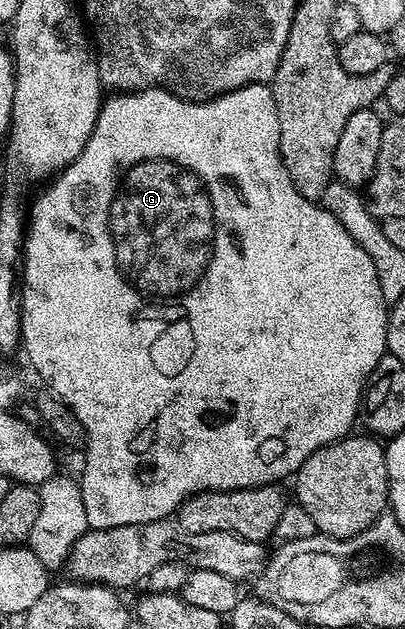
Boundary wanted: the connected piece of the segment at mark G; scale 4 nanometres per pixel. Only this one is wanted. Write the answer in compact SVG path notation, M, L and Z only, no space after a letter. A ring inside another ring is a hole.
M254 84L254 85L252 85L252 86L244 86L244 87L243 87L243 88L239 88L239 89L238 89L238 90L232 90L232 91L231 91L231 92L227 92L227 93L226 93L226 94L219 94L219 95L217 95L217 97L215 97L215 98L211 98L211 99L208 99L208 100L186 100L186 99L184 99L184 98L181 98L181 97L179 97L179 96L178 96L178 94L173 94L173 93L171 93L171 92L170 92L170 91L169 91L169 90L163 90L163 89L160 89L160 88L150 88L150 89L147 89L147 90L130 90L130 91L128 91L128 92L117 92L117 93L114 93L114 94L113 94L113 95L112 95L112 96L109 96L109 97L106 97L106 98L105 98L105 99L104 99L104 101L102 101L102 104L101 104L101 111L100 111L100 112L99 112L99 116L98 116L98 117L97 117L97 123L96 123L96 124L95 124L95 128L94 128L94 129L93 129L93 131L92 131L92 132L91 132L91 136L90 136L90 137L89 137L89 139L88 139L88 140L87 140L87 144L86 144L86 145L85 145L85 147L84 147L84 148L83 148L83 152L82 152L82 153L81 153L81 154L80 154L80 155L79 155L79 156L78 156L78 158L76 158L76 160L74 160L74 162L71 162L71 163L69 163L69 165L68 165L68 166L66 166L66 167L65 167L65 169L64 169L64 170L62 170L62 171L60 171L60 173L58 173L58 174L57 174L57 175L56 175L56 177L54 177L54 178L53 178L53 179L52 179L52 182L53 182L53 187L51 187L51 188L50 188L50 190L45 190L45 191L43 191L43 192L42 192L42 194L41 194L41 195L39 195L39 196L38 196L38 198L37 198L37 203L35 203L35 204L34 204L34 206L33 206L33 211L31 211L31 212L30 212L30 211L28 211L28 214L27 214L27 233L26 233L26 236L25 236L25 240L24 240L24 243L23 243L23 261L22 261L22 263L21 263L21 265L20 265L20 267L19 267L19 297L20 297L20 299L21 299L21 342L22 342L22 343L23 343L23 350L24 350L24 346L25 346L25 354L26 354L26 356L27 356L27 357L29 357L29 362L30 362L30 364L31 364L31 365L33 365L33 366L34 366L34 368L35 368L35 369L37 369L37 374L38 374L38 376L39 376L39 377L41 377L41 378L45 378L45 382L46 382L46 383L44 383L44 385L45 385L45 386L46 386L46 387L48 387L48 389L49 389L49 390L50 390L50 391L52 391L52 393L53 393L53 394L55 394L55 395L57 395L57 396L58 396L58 397L59 397L59 398L60 398L60 400L61 400L61 402L62 402L62 403L63 403L63 404L65 404L65 405L67 405L67 406L69 406L69 408L70 408L70 410L71 410L71 412L73 412L73 413L74 413L74 414L75 414L75 416L77 416L77 417L78 417L78 420L79 420L79 423L81 423L81 425L82 425L82 426L83 426L83 428L84 428L84 429L85 429L85 441L84 441L84 445L83 445L83 452L85 452L85 467L83 467L83 468L82 468L82 470L81 470L81 474L80 474L80 473L79 473L79 481L80 481L80 484L81 484L81 491L82 491L82 492L83 492L83 508L87 508L87 524L88 524L88 525L89 525L89 529L91 529L91 530L93 530L93 529L105 529L105 528L113 528L113 527L114 527L114 526L115 526L115 525L125 525L125 524L145 524L145 523L147 523L147 521L157 521L157 520L159 520L159 519L160 519L160 518L163 518L163 519L168 519L168 518L169 518L169 517L170 517L170 515L172 515L172 514L173 514L173 513L174 513L174 511L176 511L176 509L177 509L177 507L178 507L178 506L180 506L180 505L181 505L181 503L182 503L182 502L184 502L184 501L185 501L185 499L187 499L187 498L190 498L190 497L191 497L191 496L192 496L192 494L198 494L198 493L199 493L199 492L203 492L203 491L204 491L204 490L246 490L246 489L247 489L247 488L251 488L251 487L252 487L252 486L268 486L268 485L270 485L270 484L277 484L277 483L280 483L280 482L281 482L281 481L282 481L282 480L281 480L281 479L280 479L280 478L285 478L285 477L287 477L287 476L288 476L288 474L289 474L289 477L290 477L290 476L293 476L293 475L296 475L296 472L297 472L297 470L298 470L298 469L299 469L299 467L301 467L301 465L303 465L303 464L304 464L304 462L305 462L305 461L306 461L306 460L307 460L307 456L311 456L311 455L312 455L312 454L313 454L313 453L314 453L314 452L315 452L315 451L316 451L316 450L318 450L318 449L319 449L319 448L323 448L323 447L324 447L324 446L329 446L329 445L330 445L330 444L332 444L332 442L338 442L338 440L339 440L339 439L341 439L341 438L344 438L344 437L346 437L346 435L348 435L348 434L349 434L349 433L350 433L350 431L352 431L352 430L349 430L349 429L351 429L351 428L352 428L352 426L353 426L353 421L355 421L355 420L356 420L356 421L358 421L358 418L359 418L359 407L360 407L360 405L361 405L361 395L362 395L362 393L363 393L363 383L364 383L364 382L365 382L365 381L366 381L366 379L368 379L368 377L369 377L369 373L371 373L371 371L373 371L373 369L374 369L374 368L375 368L375 364L379 364L379 360L380 360L380 359L381 359L381 357L382 357L382 356L383 356L383 355L385 355L385 354L386 354L386 353L387 353L387 328L388 328L388 327L389 327L389 310L388 310L388 309L387 309L387 303L386 303L386 300L385 300L385 297L384 297L384 296L383 296L383 288L379 288L379 276L378 276L378 275L377 275L377 273L376 273L376 272L375 272L375 264L371 264L371 256L367 256L367 252L363 252L363 248L359 248L359 244L355 244L355 240L351 240L351 232L347 232L347 228L343 228L343 224L339 224L339 220L335 220L335 216L331 216L331 212L327 212L327 211L326 211L326 210L325 210L325 208L324 208L324 206L322 206L322 205L320 205L320 204L318 204L318 203L317 203L317 202L316 202L316 201L314 201L314 199L312 199L312 198L305 198L305 197L303 197L303 195L301 195L301 194L300 194L300 192L298 192L298 191L297 191L297 189L296 189L296 188L295 188L295 184L294 184L294 183L293 183L293 181L292 181L292 180L291 180L291 176L290 176L290 175L289 175L289 173L288 173L288 172L287 172L287 168L286 168L286 167L285 167L285 165L284 165L284 164L283 164L283 160L282 160L282 159L281 159L281 149L280 149L280 148L279 148L279 120L278 120L278 119L277 119L277 116L276 116L276 113L275 113L275 94L274 94L274 91L273 91L273 90L272 90L272 89L270 89L270 87L269 87L269 86L268 86L268 85L265 85L265 84Z

